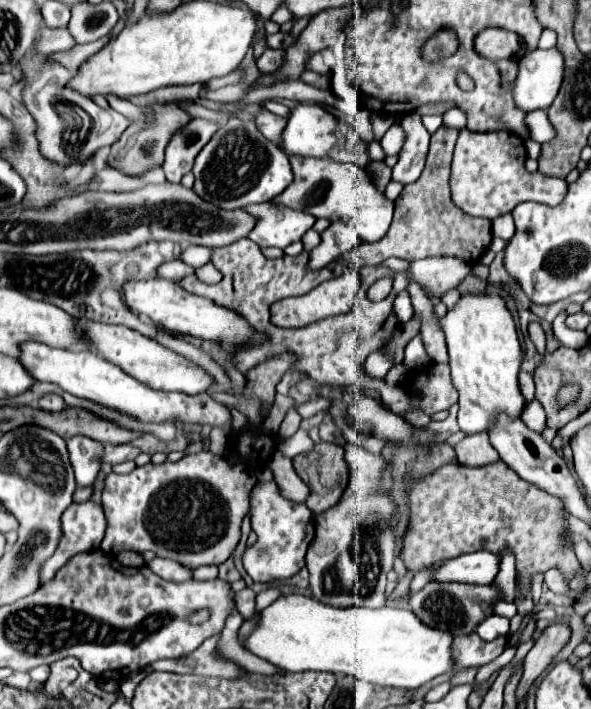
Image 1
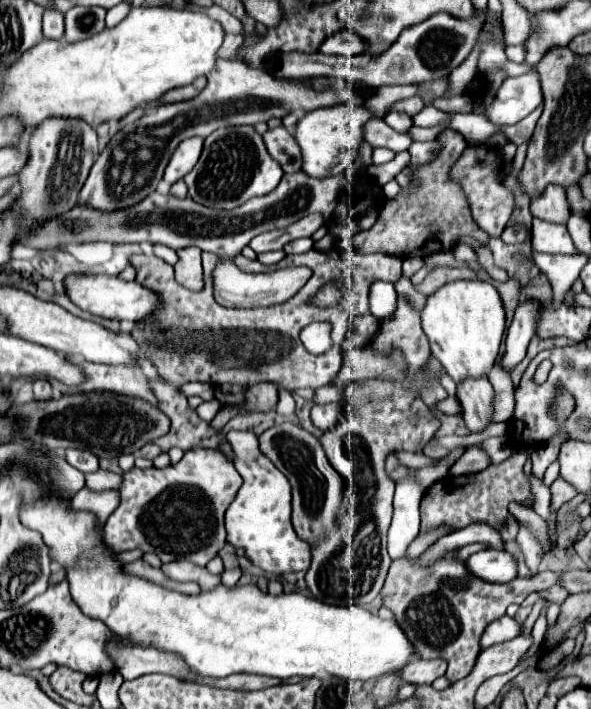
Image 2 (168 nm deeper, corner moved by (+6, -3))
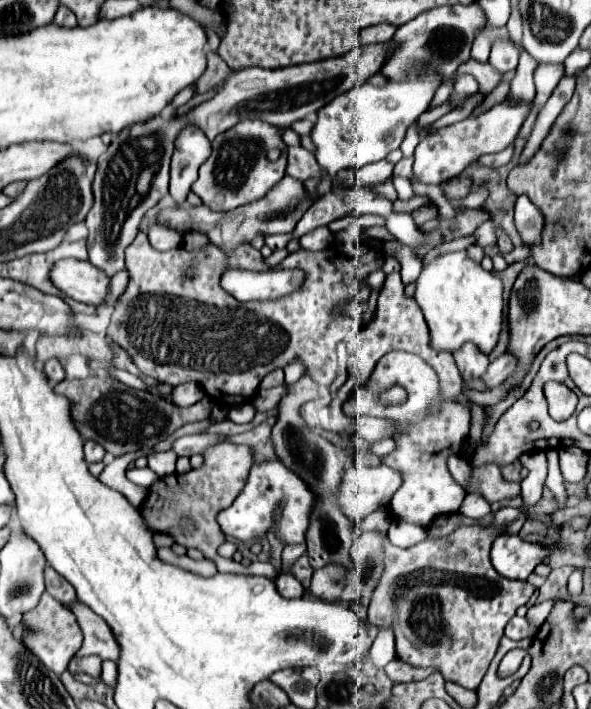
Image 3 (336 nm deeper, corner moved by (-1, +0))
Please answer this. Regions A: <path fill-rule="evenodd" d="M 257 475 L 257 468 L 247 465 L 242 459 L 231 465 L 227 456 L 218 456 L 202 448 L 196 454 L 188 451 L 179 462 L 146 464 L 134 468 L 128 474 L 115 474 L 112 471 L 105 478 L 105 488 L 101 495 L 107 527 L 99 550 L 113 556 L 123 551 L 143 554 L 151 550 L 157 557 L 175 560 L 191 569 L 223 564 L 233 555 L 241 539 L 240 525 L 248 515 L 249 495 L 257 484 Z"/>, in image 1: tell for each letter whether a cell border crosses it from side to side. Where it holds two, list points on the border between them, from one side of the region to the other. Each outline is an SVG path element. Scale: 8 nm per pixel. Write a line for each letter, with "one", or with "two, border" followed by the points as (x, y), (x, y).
A: one

